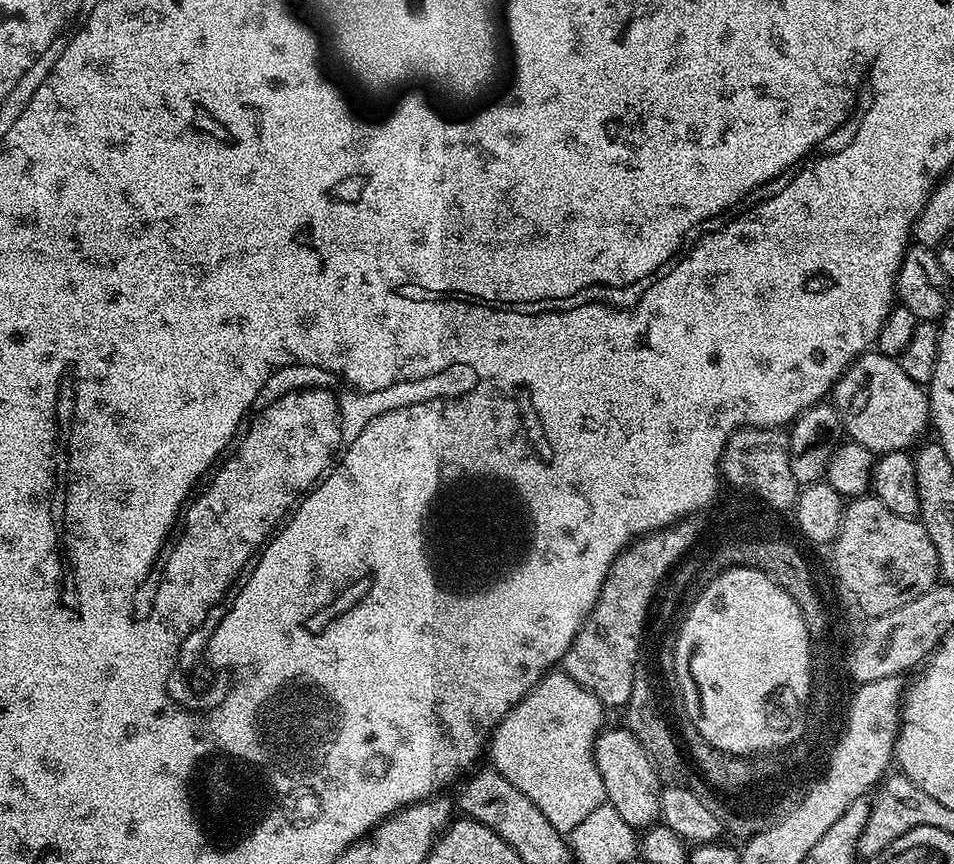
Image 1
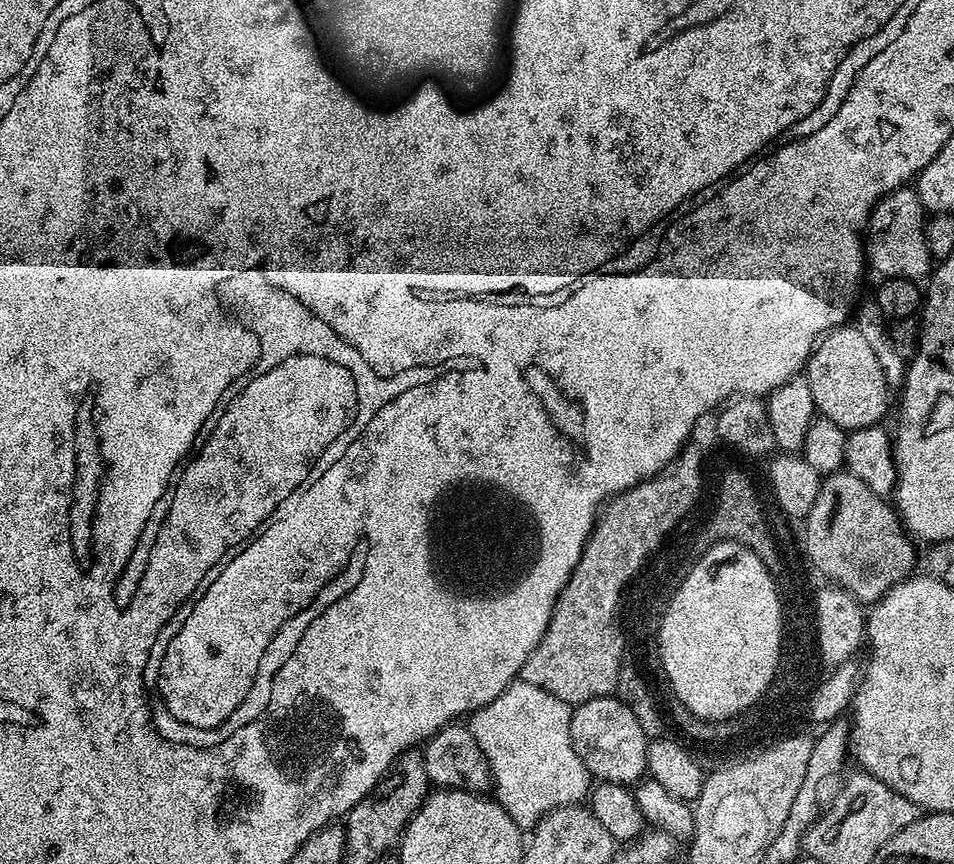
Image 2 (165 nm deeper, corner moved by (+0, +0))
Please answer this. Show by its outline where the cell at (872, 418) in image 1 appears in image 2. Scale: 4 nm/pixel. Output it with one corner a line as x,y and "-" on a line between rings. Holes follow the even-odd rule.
855,326
832,329
812,350
806,365
810,394
814,394
816,411
821,417
845,430
874,426
888,412
890,382
874,358
874,349
858,334

